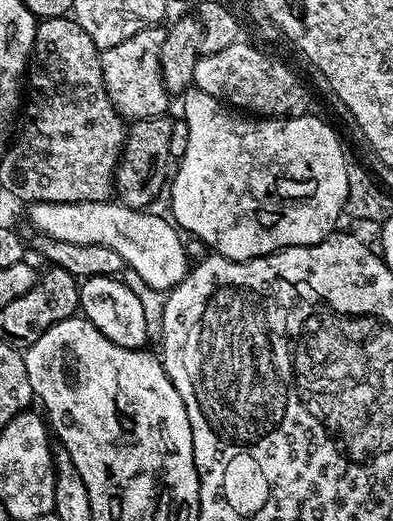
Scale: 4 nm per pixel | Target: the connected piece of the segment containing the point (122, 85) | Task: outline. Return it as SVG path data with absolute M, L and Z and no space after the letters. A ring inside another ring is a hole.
M151 25L148 29L137 31L137 35L109 47L99 54L101 75L105 79L105 91L113 107L128 122L134 123L150 117L161 117L168 112L169 94L162 81L161 45L165 42L166 28Z

